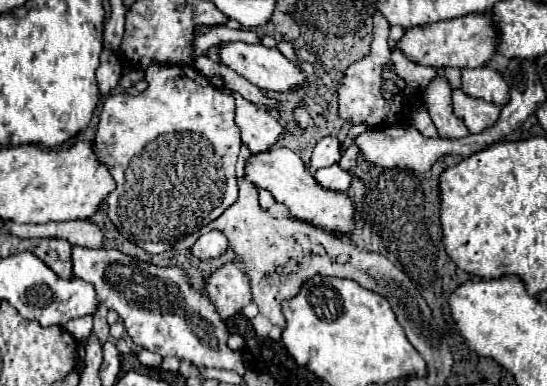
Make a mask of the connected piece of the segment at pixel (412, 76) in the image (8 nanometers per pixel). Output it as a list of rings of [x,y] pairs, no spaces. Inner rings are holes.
[[[392,52],[392,70],[406,82],[406,86],[414,90],[426,88],[436,76],[434,68],[414,66],[414,62],[406,62],[406,58],[402,58],[402,54],[398,52]]]

